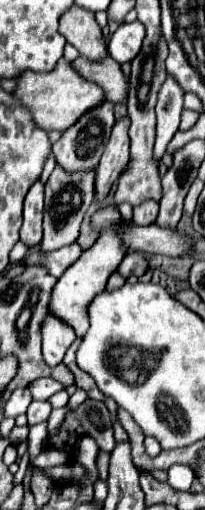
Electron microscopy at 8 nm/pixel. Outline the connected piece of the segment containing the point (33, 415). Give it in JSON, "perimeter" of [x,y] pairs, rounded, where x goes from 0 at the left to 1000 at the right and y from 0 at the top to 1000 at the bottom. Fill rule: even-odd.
{"perimeter":[[[156,786],[146,798],[137,798],[137,806],[127,806],[127,814],[137,814],[137,833],[156,837],[156,833],[176,833],[176,829],[224,825],[234,814],[244,814],[244,806],[254,806],[254,798],[244,798],[234,786]]]}

